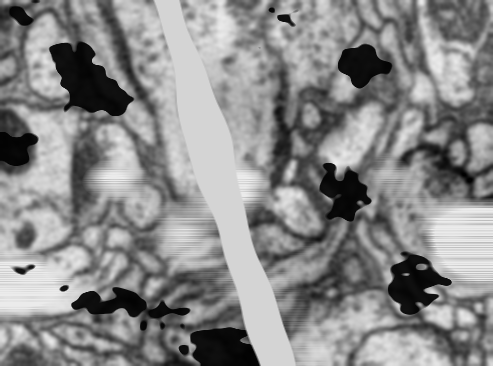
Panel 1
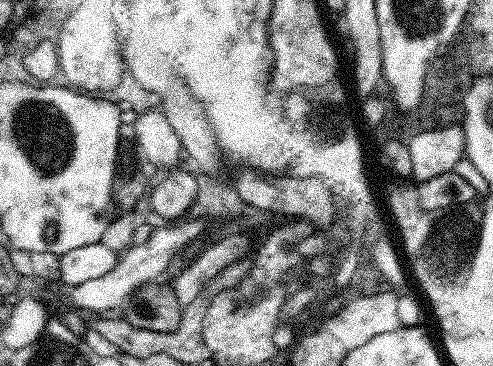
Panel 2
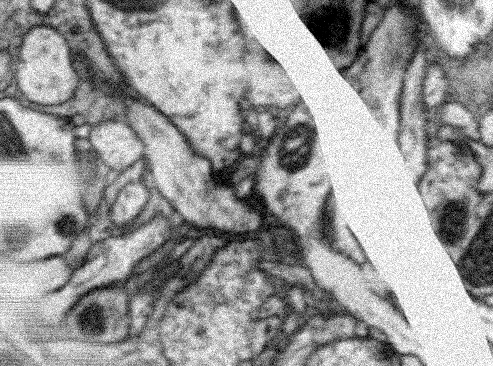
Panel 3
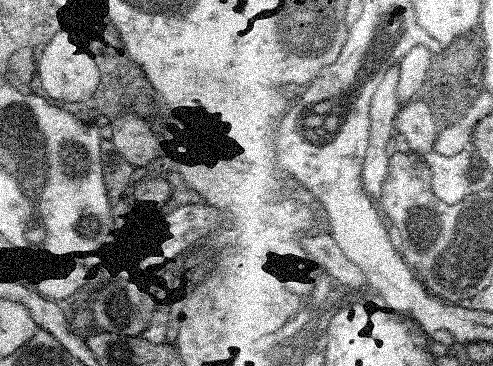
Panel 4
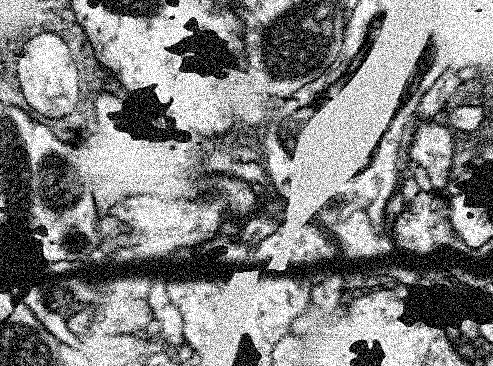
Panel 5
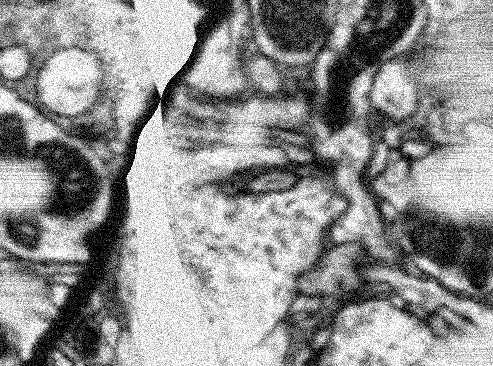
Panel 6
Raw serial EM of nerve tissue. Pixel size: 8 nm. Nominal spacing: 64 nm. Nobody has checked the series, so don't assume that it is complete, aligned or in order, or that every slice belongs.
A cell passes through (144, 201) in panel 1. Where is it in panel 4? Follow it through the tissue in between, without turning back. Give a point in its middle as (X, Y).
(152, 194)

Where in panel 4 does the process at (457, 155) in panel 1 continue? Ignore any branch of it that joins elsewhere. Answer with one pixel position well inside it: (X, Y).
(415, 119)

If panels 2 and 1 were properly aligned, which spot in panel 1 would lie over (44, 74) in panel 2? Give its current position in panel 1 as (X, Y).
(5, 79)

